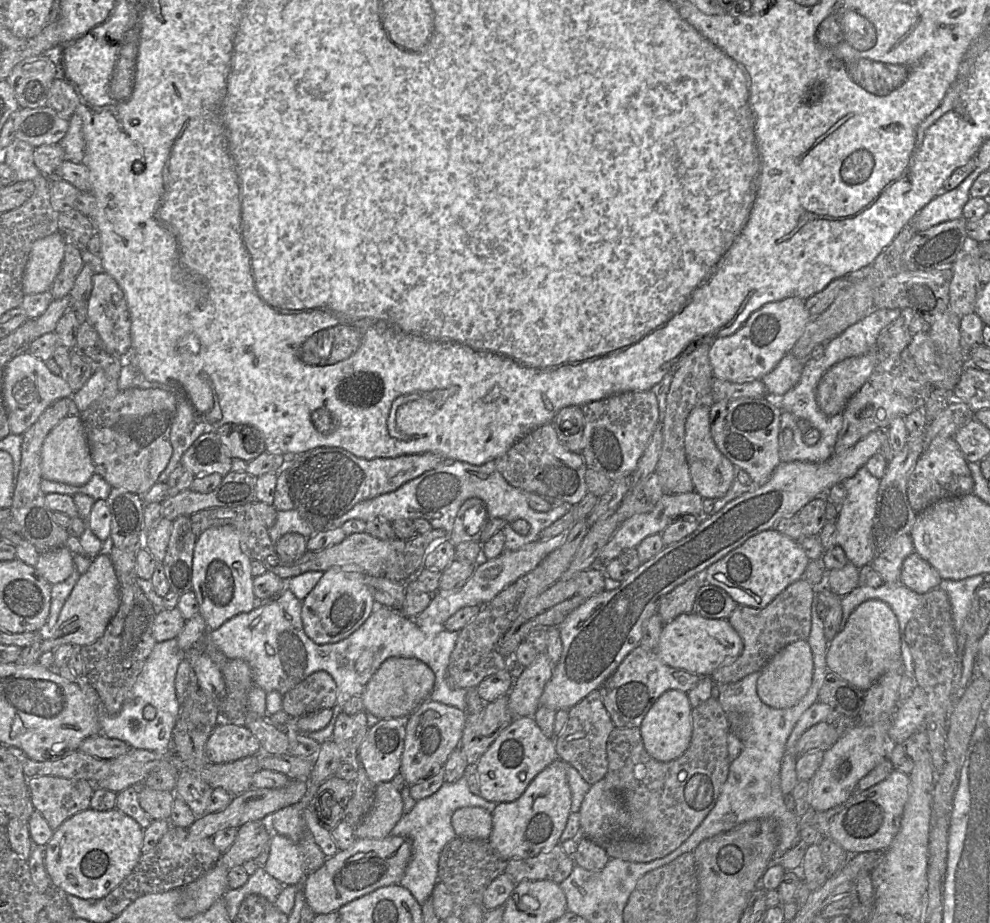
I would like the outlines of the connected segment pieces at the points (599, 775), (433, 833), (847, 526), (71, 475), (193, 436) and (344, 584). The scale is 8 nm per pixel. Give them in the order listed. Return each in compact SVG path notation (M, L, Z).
M600 690L590 692L568 709L568 720L563 731L554 736L558 758L573 766L588 784L598 782L604 778L608 770L606 745L614 728L615 725L602 702Z
M468 765L459 780L453 783L445 781L437 792L417 800L412 810L404 813L390 834L405 837L411 841L411 857L399 884L406 888L421 906L430 898L438 881L438 864L442 849L457 837L451 823L453 813L461 807L468 806L479 806L492 813L497 805L469 790L467 779L472 770L475 770L474 766Z
M862 466L853 477L841 483L845 485L847 496L838 509L836 544L844 550L848 561L860 569L864 565L871 564L874 559L871 529L876 512L880 479L874 477L865 466Z
M80 414L68 415L46 436L41 449L41 476L45 480L65 485L82 486L95 474L84 426Z
M179 395L176 415L170 431L173 453L156 483L167 485L170 474L181 466L181 458L186 450L198 437L207 433L217 433L218 428L198 416L186 398Z
M329 569L302 601L301 618L306 635L316 644L337 643L355 632L369 618L377 603L364 582L366 574Z

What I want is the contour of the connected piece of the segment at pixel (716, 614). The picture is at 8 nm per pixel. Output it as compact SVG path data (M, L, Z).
M704 584L697 592L693 612L708 619L727 619L738 604L720 587Z

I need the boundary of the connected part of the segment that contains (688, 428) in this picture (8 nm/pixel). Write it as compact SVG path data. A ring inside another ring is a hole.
M698 406L688 415L685 423L685 454L694 491L703 499L723 497L735 480L735 466L719 451L710 429L710 407Z

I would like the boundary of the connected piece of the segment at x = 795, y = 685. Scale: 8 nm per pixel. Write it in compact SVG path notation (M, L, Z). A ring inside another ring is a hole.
M807 640L795 641L778 651L761 669L757 693L766 705L784 709L796 705L809 690L814 672L813 653Z

